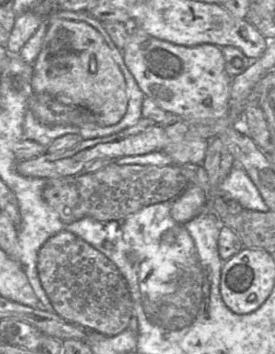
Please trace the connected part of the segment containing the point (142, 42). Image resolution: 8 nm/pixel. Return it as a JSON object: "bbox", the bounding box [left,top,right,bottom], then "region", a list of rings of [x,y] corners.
{"bbox":[123,28,232,123],"region":[[[132,28],[123,59],[145,97],[152,99],[167,113],[178,115],[191,123],[214,122],[229,114],[232,80],[225,71],[225,59],[220,47],[213,44],[191,47],[176,45],[152,37],[139,28]]]}

